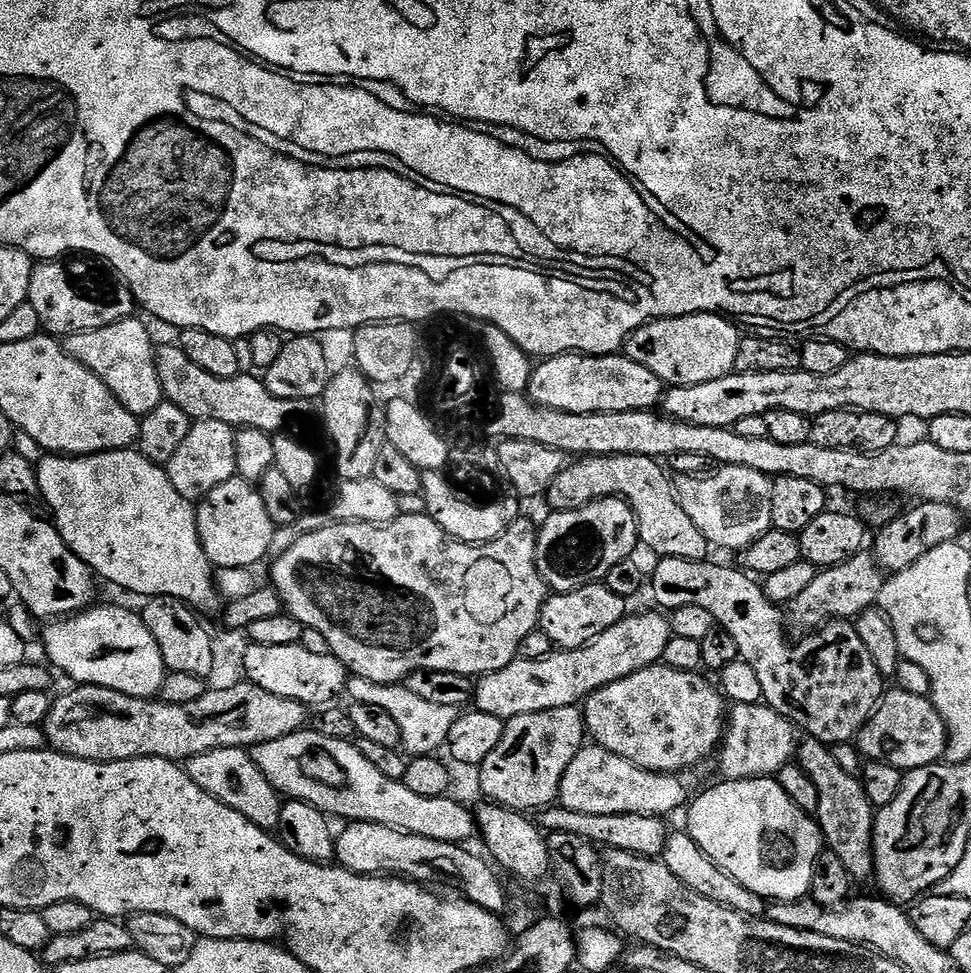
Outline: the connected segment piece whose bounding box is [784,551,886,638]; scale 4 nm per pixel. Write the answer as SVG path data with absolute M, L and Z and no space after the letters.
M867 551L833 568L817 571L814 582L806 586L798 598L784 610L785 631L794 638L803 638L833 622L852 622L879 601L886 576Z

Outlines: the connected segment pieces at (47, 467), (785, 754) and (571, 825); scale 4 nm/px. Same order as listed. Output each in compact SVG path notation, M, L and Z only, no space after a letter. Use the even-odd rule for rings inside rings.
M121 450L119 452L95 452L93 456L65 456L63 454L48 454L36 464L36 477L40 487L39 499L48 503L48 508L52 511L51 519L54 521L56 529L60 531L60 536L64 540L65 546L79 558L84 565L92 569L97 577L109 580L112 584L117 584L120 588L125 588L128 592L133 592L136 596L143 598L155 598L157 596L168 596L172 600L179 600L188 605L197 613L205 614L218 604L218 593L214 579L214 569L212 563L206 558L206 554L200 545L198 538L198 526L196 525L196 508L193 501L182 498L178 490L174 490L174 482L170 482L167 471L161 465L150 462L138 450Z
M738 704L727 713L724 739L718 761L724 780L753 780L756 776L775 777L793 763L798 747L798 732L792 721L767 704ZM733 711L733 712L732 712ZM797 735L797 736L796 736Z
M549 806L539 813L538 824L545 833L561 832L578 834L578 838L589 840L604 850L628 852L632 856L647 858L663 857L668 841L669 829L664 829L665 821L659 816L622 816L620 814L578 814L559 806Z

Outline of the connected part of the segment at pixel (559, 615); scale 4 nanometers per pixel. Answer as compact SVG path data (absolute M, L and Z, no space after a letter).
M603 582L582 586L573 592L558 592L545 599L540 611L539 631L550 638L557 649L584 648L598 634L606 634L610 626L614 626L630 612L629 601L618 598Z

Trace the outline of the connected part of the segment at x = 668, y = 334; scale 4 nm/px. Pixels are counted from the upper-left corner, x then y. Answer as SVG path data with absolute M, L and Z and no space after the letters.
M699 312L693 316L672 316L669 320L652 320L629 336L622 352L634 362L638 362L638 366L644 366L646 370L650 370L650 374L657 376L666 386L677 388L678 386L698 386L702 382L714 382L736 371L742 332L732 324L735 323L731 319L714 312Z

